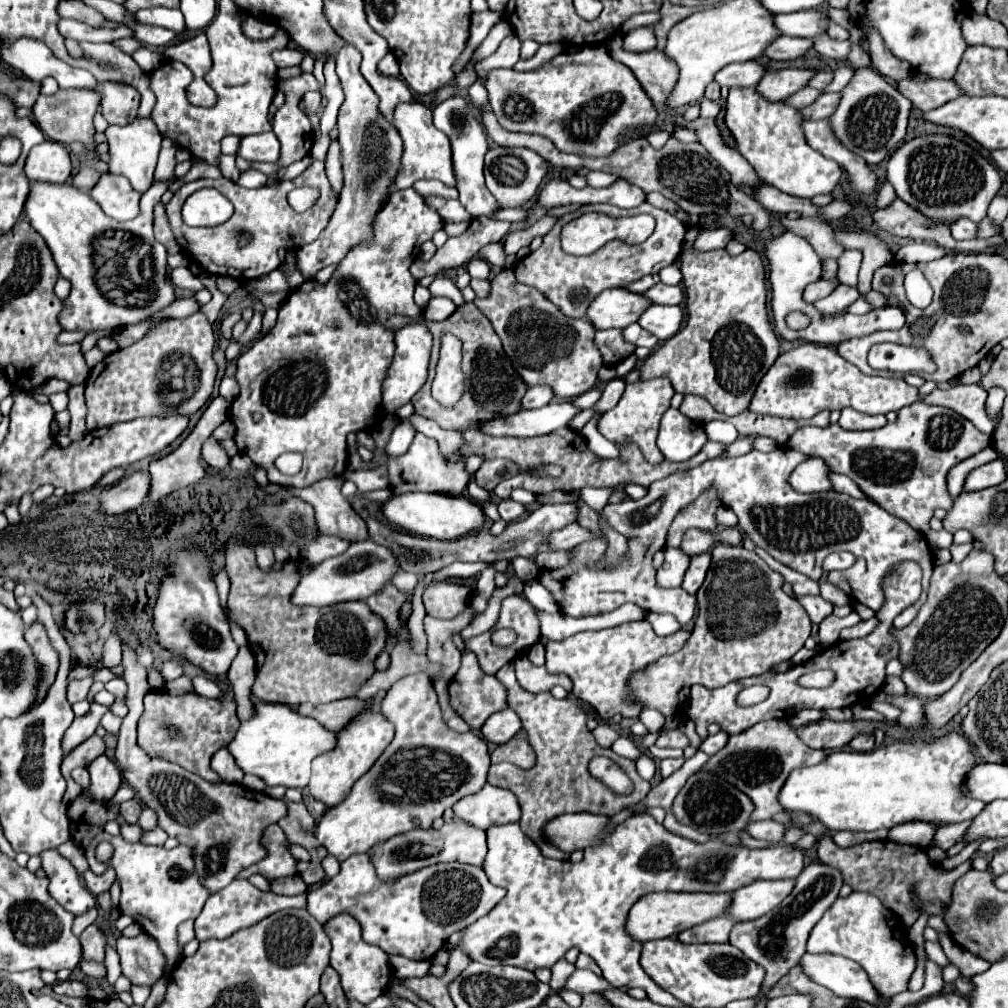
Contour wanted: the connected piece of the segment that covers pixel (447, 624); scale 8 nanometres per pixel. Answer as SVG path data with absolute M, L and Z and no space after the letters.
M466 606L464 612L460 612L456 618L452 620L440 620L440 618L432 618L426 616L424 618L424 630L428 634L428 658L432 662L440 662L442 674L440 678L452 680L460 668L460 656L458 656L458 648L452 642L454 634L462 632L472 620L474 620L476 612L470 606Z

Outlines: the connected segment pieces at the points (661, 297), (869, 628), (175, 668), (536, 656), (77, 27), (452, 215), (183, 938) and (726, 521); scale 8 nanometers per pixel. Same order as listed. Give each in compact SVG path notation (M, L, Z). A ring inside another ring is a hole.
M656 284L650 290L646 290L642 296L648 298L652 304L680 304L684 300L684 290L682 286Z
M873 617L866 621L861 621L854 627L845 628L840 633L840 640L852 640L863 638L870 634L878 625L879 621L876 617Z
M170 660L164 663L162 674L166 682L172 681L183 675L183 668L178 661Z
M538 642L527 653L527 657L536 666L541 666L545 664L545 648Z
M62 18L62 20L58 22L58 30L62 32L62 36L64 36L66 40L78 40L78 42L89 41L94 43L110 43L120 38L134 37L133 31L126 26L116 29L97 29L86 26L84 22L66 20L66 18Z
M430 198L430 206L434 206L434 210L438 210L438 214L442 214L444 222L460 222L460 220L470 220L470 216L466 214L464 206L456 200L444 200L444 198Z
M184 922L178 928L178 942L180 942L180 956L182 956L182 946L194 938L194 930L192 930L192 922Z
M724 506L716 512L716 518L718 518L718 524L720 524L722 528L726 528L726 526L736 526L736 524L738 524L736 514L734 514L730 508L724 508Z

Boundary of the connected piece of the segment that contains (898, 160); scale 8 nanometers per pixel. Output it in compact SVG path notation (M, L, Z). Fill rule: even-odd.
M944 134L918 136L902 144L888 160L886 180L894 186L900 200L916 206L926 218L946 226L952 226L958 218L970 218L978 224L1002 186L1002 176L990 160L976 148Z

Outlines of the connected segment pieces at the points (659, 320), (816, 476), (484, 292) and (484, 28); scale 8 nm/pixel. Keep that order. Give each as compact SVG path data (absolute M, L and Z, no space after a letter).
M650 306L642 312L638 324L654 334L660 342L674 336L684 320L684 308L682 306Z
M810 458L794 468L794 472L788 478L788 484L796 492L824 492L832 488L828 472L830 468L820 458Z
M472 278L470 280L470 288L476 292L478 298L486 298L490 294L490 282L488 280L476 280L476 278Z
M486 10L486 12L480 12L480 14L472 14L472 20L470 20L470 38L468 38L468 44L466 44L464 52L460 54L460 58L454 64L454 74L460 74L464 70L464 66L468 64L468 60L472 56L472 52L482 44L482 40L488 36L490 28L496 26L498 22L502 22L502 20L504 20L502 12Z

